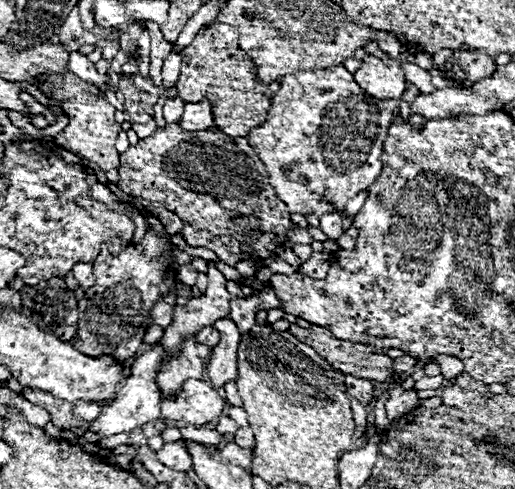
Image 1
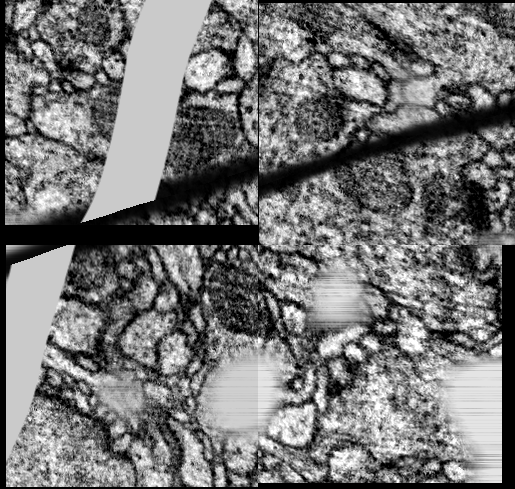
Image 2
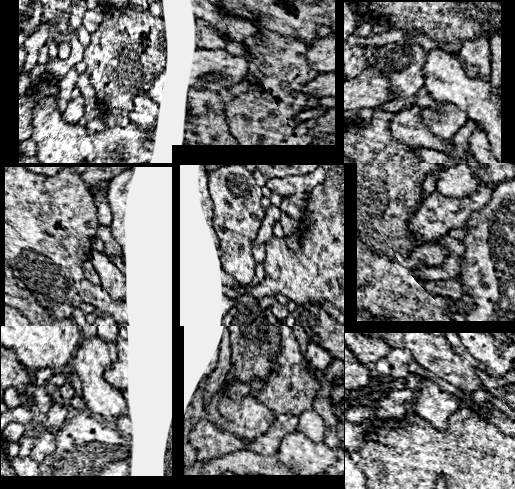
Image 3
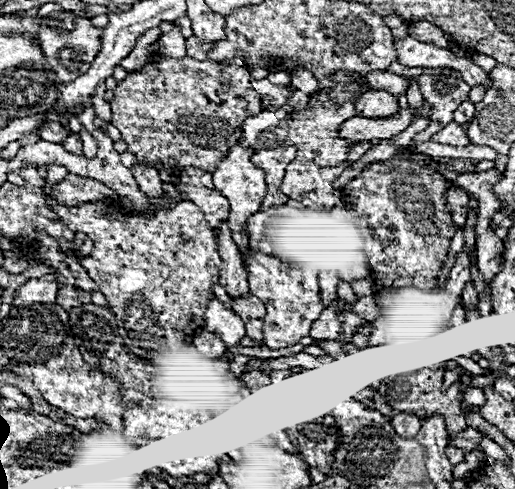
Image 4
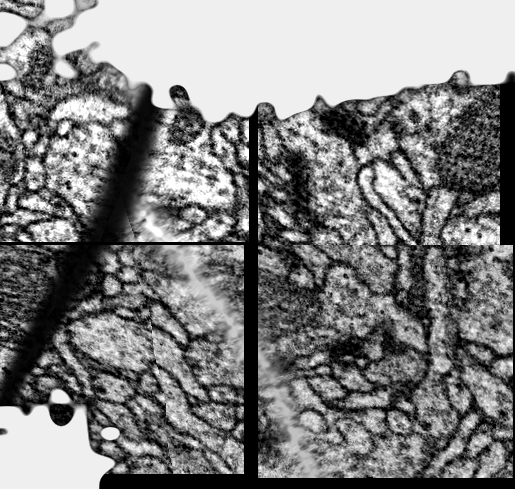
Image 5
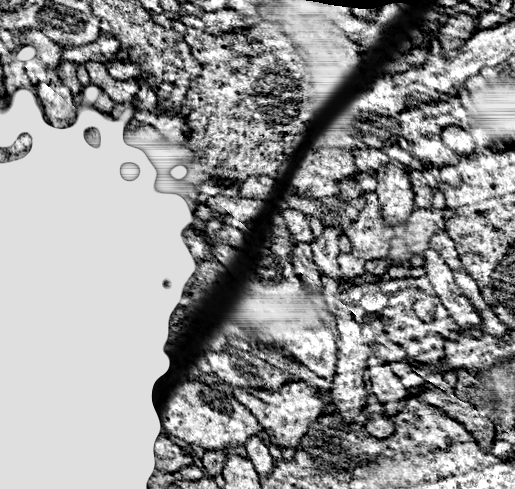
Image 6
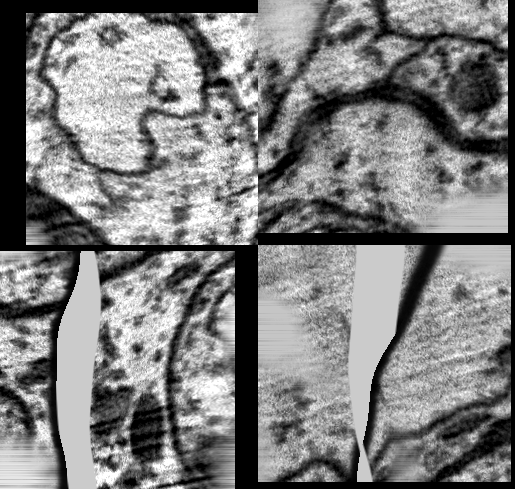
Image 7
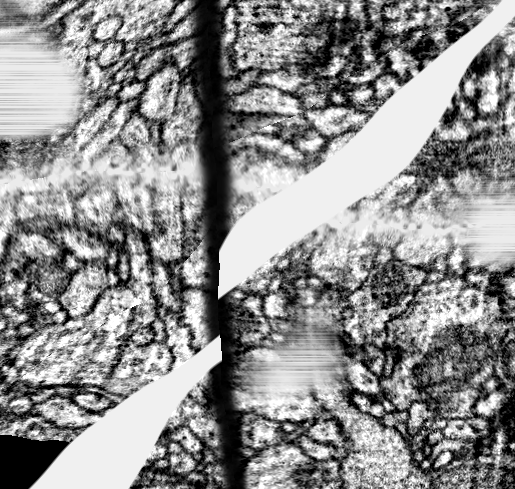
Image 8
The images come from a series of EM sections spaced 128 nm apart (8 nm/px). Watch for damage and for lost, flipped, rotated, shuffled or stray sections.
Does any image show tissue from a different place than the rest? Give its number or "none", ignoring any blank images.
7

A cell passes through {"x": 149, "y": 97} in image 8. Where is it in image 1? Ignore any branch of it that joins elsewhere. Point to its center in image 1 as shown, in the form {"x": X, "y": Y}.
{"x": 385, "y": 79}

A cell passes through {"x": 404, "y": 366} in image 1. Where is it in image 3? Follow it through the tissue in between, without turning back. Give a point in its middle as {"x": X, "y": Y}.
{"x": 368, "y": 349}

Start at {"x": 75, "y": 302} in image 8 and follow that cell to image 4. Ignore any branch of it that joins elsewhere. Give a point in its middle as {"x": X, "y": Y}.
{"x": 422, "y": 393}

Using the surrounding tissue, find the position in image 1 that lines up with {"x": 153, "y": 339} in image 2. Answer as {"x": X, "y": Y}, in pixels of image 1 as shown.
{"x": 192, "y": 384}

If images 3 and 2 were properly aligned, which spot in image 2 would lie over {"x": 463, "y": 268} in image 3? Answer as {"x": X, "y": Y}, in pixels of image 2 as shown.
{"x": 474, "y": 255}

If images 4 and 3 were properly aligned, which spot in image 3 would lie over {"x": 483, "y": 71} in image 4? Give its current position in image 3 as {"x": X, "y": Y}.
{"x": 433, "y": 57}

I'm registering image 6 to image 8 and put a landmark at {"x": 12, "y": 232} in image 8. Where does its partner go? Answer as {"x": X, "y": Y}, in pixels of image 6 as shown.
{"x": 509, "y": 368}

